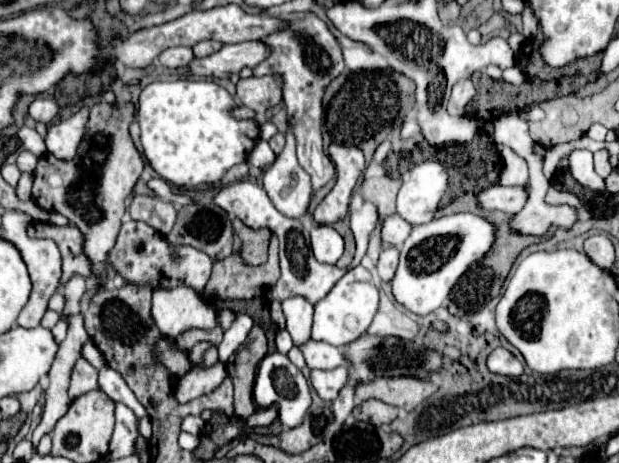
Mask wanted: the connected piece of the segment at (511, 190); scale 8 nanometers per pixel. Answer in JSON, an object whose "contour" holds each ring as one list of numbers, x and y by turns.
{"contour":[[493,185,475,195,477,207,485,211,507,211,507,213,519,213,527,201,527,191,523,187,503,187]]}

